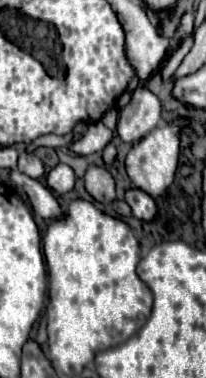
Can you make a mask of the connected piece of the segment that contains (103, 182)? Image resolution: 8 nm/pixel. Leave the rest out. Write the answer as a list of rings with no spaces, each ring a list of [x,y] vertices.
[[[89,166],[85,172],[87,192],[101,204],[111,204],[115,200],[115,180],[103,166]]]

